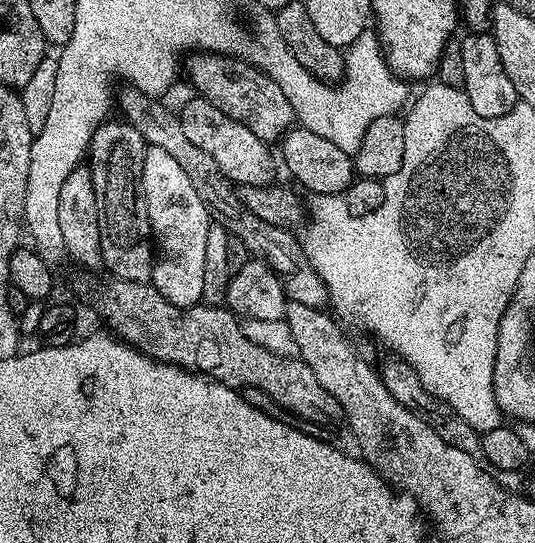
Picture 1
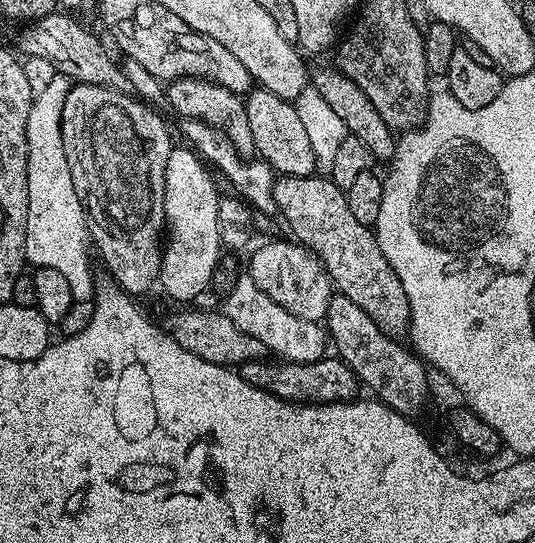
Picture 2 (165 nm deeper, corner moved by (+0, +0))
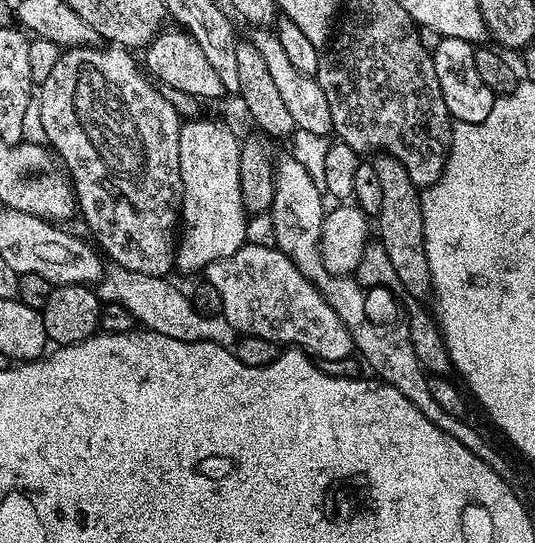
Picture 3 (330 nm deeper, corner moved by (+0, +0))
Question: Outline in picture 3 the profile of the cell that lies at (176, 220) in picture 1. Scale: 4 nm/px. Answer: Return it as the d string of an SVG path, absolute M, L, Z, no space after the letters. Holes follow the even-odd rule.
M192 118L181 123L178 138L178 162L182 178L182 235L176 246L175 271L203 273L214 262L230 258L246 242L248 220L241 200L238 182L238 162L241 141L222 124L214 124L205 118Z

